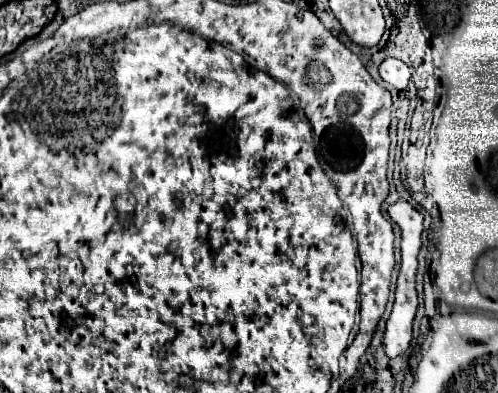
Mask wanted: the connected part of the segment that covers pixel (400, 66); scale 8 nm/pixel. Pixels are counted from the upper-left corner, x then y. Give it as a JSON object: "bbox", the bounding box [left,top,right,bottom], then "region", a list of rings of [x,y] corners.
{"bbox":[380,58,410,90],"region":[[[386,58],[380,64],[380,76],[382,76],[384,82],[388,82],[390,86],[394,86],[398,90],[404,90],[410,82],[408,66],[402,60],[396,60],[396,58]]]}

